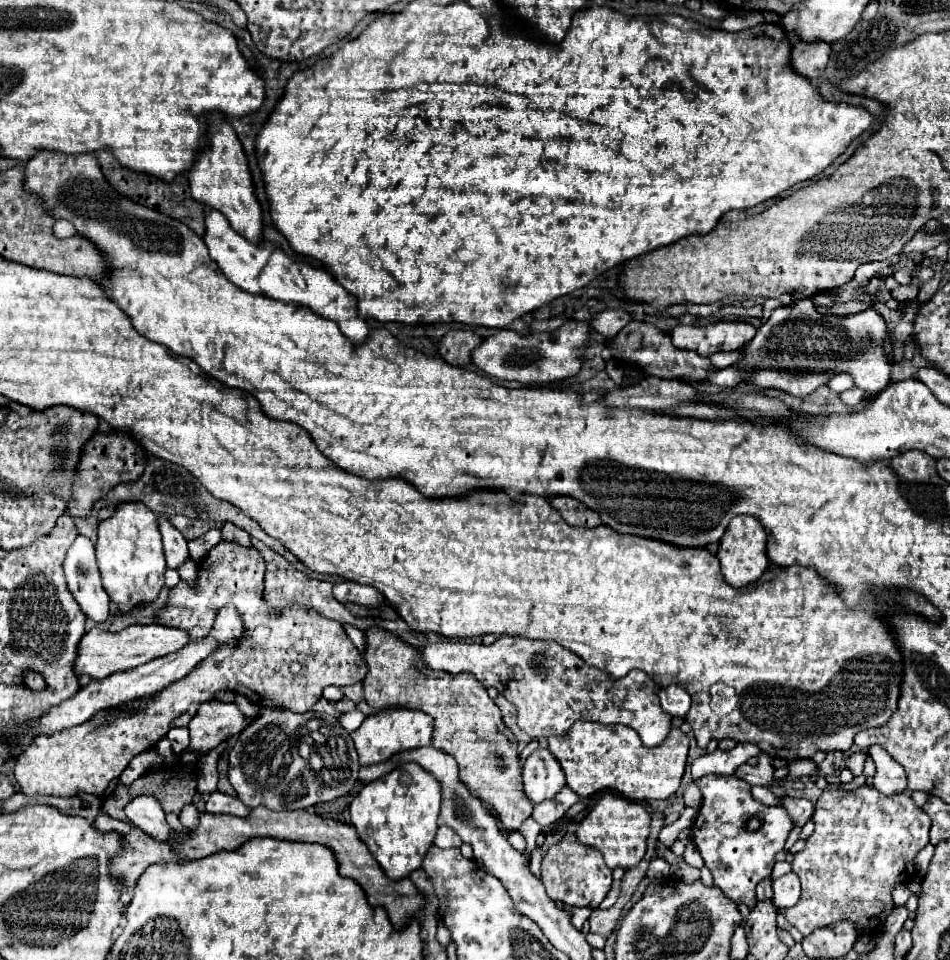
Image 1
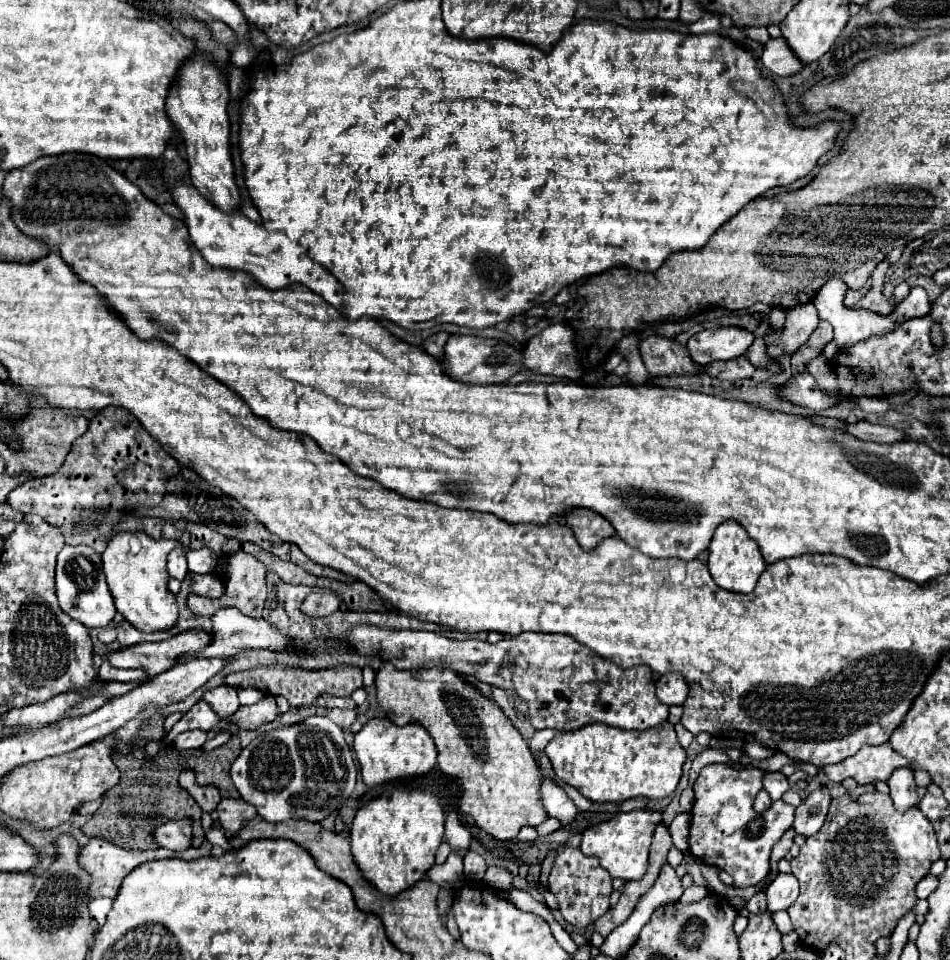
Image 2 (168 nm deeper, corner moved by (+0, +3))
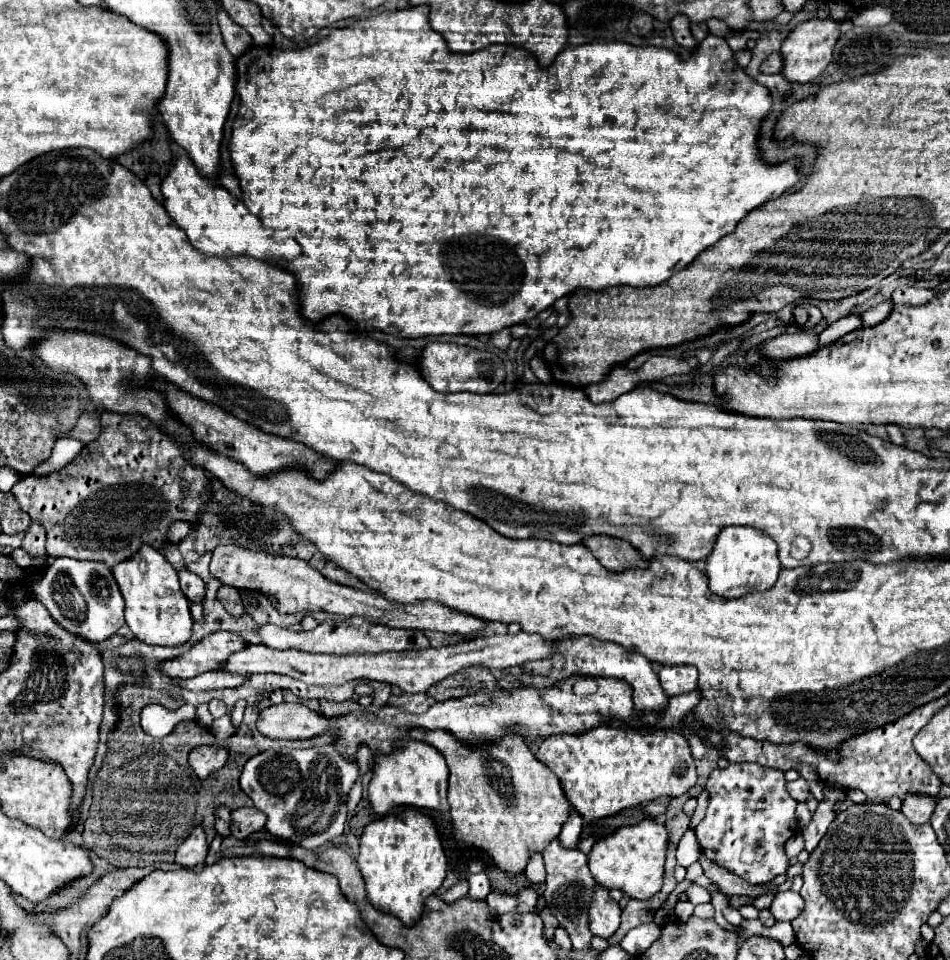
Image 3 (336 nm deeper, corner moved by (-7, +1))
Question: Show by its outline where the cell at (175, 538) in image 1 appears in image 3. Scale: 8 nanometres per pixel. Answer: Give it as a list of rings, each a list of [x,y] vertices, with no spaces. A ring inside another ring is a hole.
[[[181,568],[181,570],[179,570],[179,582],[181,582],[183,594],[185,594],[189,600],[193,600],[193,602],[201,602],[201,600],[203,600],[205,588],[203,588],[203,580],[201,580],[197,574],[189,572],[187,568]]]

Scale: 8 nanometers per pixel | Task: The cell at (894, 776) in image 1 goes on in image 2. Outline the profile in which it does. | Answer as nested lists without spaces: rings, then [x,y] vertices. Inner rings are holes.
[[[898,768],[890,780],[890,796],[894,800],[894,808],[898,812],[906,812],[914,806],[918,806],[918,794],[916,794],[916,782],[912,772],[908,772],[908,768]]]

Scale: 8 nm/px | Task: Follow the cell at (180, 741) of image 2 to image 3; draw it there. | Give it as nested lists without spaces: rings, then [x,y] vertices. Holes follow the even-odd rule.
[[[223,716],[223,718],[213,720],[211,734],[213,734],[215,740],[225,740],[225,738],[233,736],[233,734],[235,734],[235,728],[233,728],[233,724],[231,724],[231,718],[229,718],[229,716]]]

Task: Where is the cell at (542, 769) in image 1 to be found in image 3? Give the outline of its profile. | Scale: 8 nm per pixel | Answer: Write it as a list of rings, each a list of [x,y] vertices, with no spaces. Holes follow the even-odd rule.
[[[571,810],[569,820],[563,824],[561,834],[559,834],[561,844],[563,846],[569,846],[569,848],[575,848],[577,846],[577,840],[579,840],[579,834],[581,834],[581,826],[583,826],[581,814],[577,814],[575,810]]]

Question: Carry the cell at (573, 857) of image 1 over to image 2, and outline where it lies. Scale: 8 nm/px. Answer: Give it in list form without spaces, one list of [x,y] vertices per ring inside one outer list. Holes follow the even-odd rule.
[[[568,846],[558,848],[548,888],[556,896],[564,920],[576,928],[588,928],[610,908],[610,894],[612,894],[610,874],[598,864],[598,858],[594,860],[592,856],[584,856],[578,848]]]

